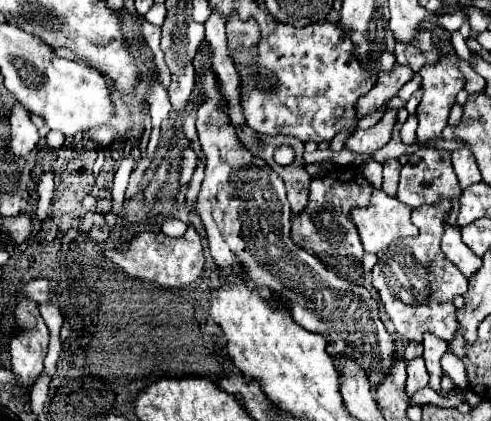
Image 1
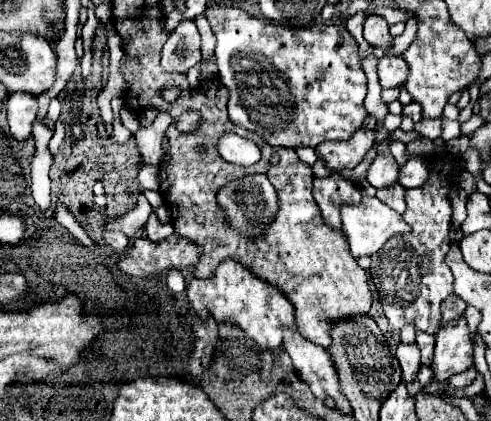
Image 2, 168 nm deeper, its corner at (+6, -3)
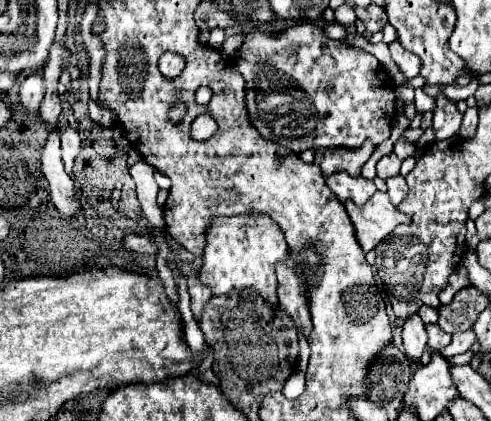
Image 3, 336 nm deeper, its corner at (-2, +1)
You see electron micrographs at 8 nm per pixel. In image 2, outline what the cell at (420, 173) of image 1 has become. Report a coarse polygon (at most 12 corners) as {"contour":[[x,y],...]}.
{"contour":[[400,182],[378,190],[378,196],[398,214],[406,210],[404,188]]}

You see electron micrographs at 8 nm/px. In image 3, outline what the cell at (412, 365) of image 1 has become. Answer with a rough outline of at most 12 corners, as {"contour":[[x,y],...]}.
{"contour":[[418,314],[402,326],[404,350],[418,360],[426,350],[426,326]]}

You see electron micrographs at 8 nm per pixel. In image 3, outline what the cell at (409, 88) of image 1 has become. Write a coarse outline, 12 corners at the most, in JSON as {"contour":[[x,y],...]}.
{"contour":[[423,88],[414,90],[416,110],[420,113],[433,111],[435,100]]}

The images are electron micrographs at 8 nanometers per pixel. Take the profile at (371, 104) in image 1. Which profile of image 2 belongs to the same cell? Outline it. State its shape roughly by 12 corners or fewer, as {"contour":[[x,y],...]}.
{"contour":[[382,56],[380,84],[398,88],[408,78],[402,56]]}

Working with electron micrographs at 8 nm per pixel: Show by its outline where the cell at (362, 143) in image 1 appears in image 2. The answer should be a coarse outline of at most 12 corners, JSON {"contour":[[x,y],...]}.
{"contour":[[376,110],[376,128],[356,130],[346,141],[326,141],[316,154],[328,168],[358,166],[374,144],[389,110]]}

